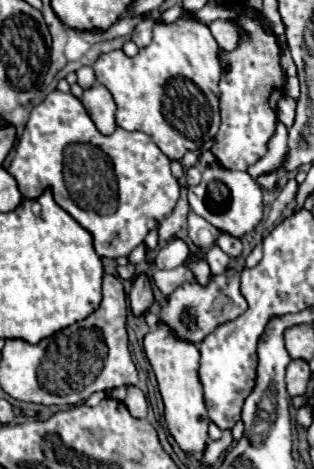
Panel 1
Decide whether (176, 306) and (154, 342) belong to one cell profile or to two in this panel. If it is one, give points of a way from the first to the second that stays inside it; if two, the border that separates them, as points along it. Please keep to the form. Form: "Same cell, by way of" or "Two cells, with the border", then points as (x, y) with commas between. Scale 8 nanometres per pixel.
Two cells, with the border (159, 323), (169, 328), (178, 339), (197, 345)

